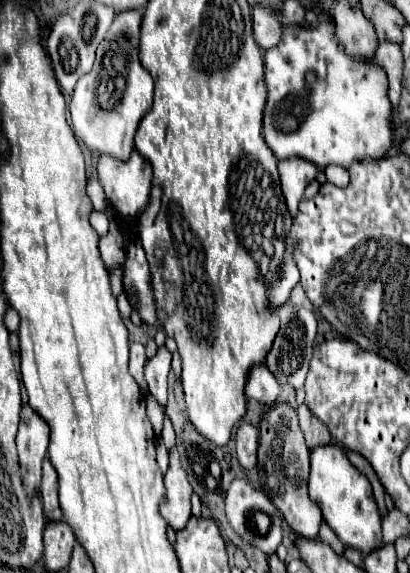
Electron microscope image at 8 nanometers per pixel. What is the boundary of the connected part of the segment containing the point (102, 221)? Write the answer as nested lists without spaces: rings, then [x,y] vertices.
[[[93,211],[90,216],[90,221],[92,226],[100,236],[107,234],[109,229],[109,219],[103,212]]]

